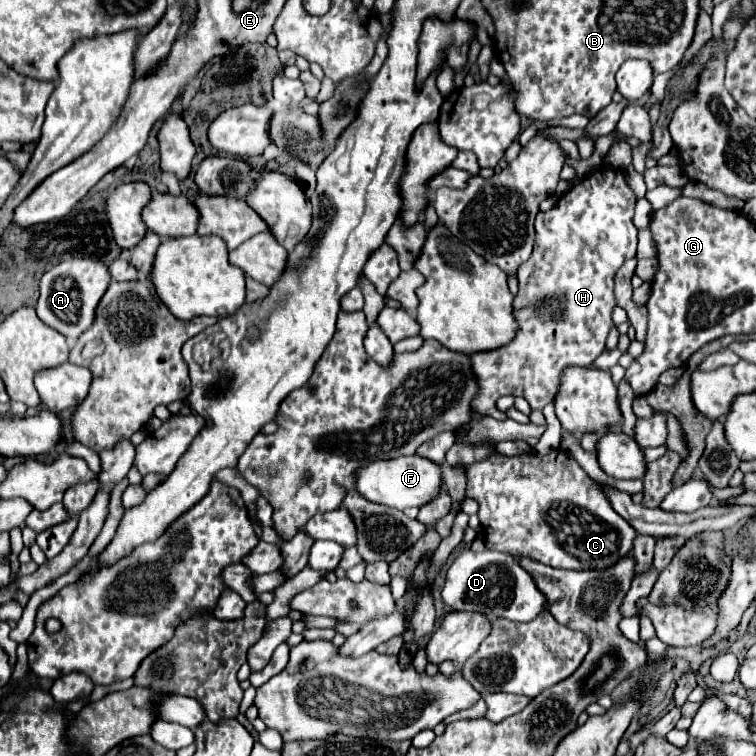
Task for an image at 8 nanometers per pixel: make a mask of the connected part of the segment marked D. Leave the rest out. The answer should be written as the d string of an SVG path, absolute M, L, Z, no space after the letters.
M462 552L448 568L448 582L444 584L442 598L454 610L482 612L488 620L508 618L514 622L530 622L544 608L544 594L536 588L532 576L518 564L514 554L508 552Z

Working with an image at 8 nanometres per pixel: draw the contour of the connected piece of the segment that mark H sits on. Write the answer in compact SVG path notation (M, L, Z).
M600 168L574 184L552 210L538 212L534 252L530 260L518 270L518 294L514 296L514 316L520 324L518 336L506 344L506 348L470 356L472 370L480 384L480 392L474 398L472 406L476 410L480 410L478 406L484 406L484 416L504 420L506 414L496 408L496 400L508 394L522 396L532 406L532 410L542 410L558 394L564 368L590 368L592 362L604 352L608 332L614 326L614 274L628 258L636 256L636 226L632 224L634 204L636 196L626 184L622 170Z

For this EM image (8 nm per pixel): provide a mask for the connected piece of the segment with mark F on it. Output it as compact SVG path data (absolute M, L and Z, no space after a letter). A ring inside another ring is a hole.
M400 456L394 460L376 460L374 464L366 464L366 468L358 468L356 490L370 502L390 506L390 508L420 508L438 496L442 488L442 468L422 456Z

